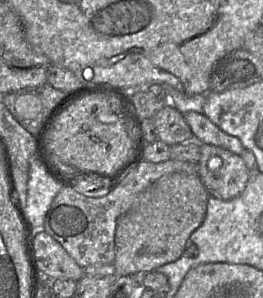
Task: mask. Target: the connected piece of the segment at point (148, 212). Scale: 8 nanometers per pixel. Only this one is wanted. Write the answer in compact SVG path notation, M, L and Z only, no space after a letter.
M186 173L167 174L140 193L131 208L120 216L115 232L115 273L119 276L139 276L155 271L167 263L179 259L190 235L203 223L209 194L198 175Z

